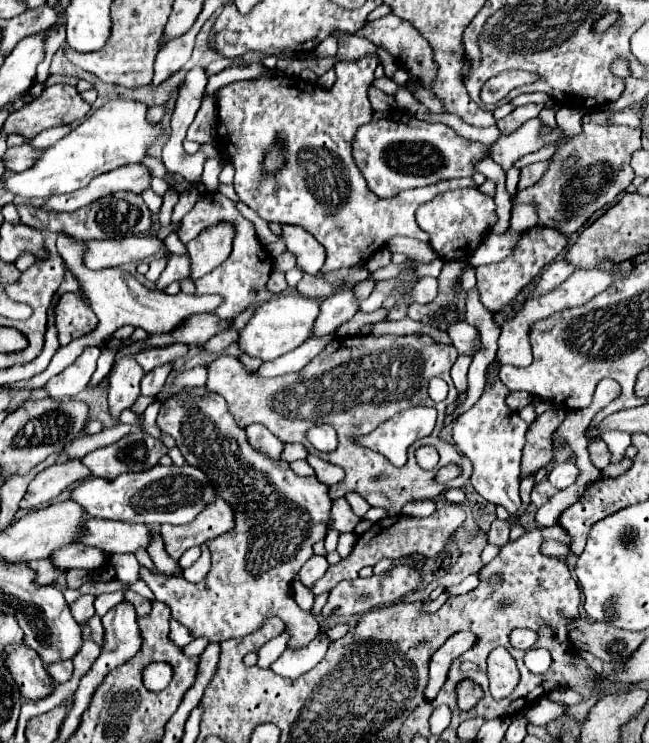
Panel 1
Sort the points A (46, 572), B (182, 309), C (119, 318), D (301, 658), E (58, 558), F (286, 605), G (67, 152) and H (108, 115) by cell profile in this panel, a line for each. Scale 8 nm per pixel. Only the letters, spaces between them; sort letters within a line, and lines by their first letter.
A
B C
D
E
F
G H

